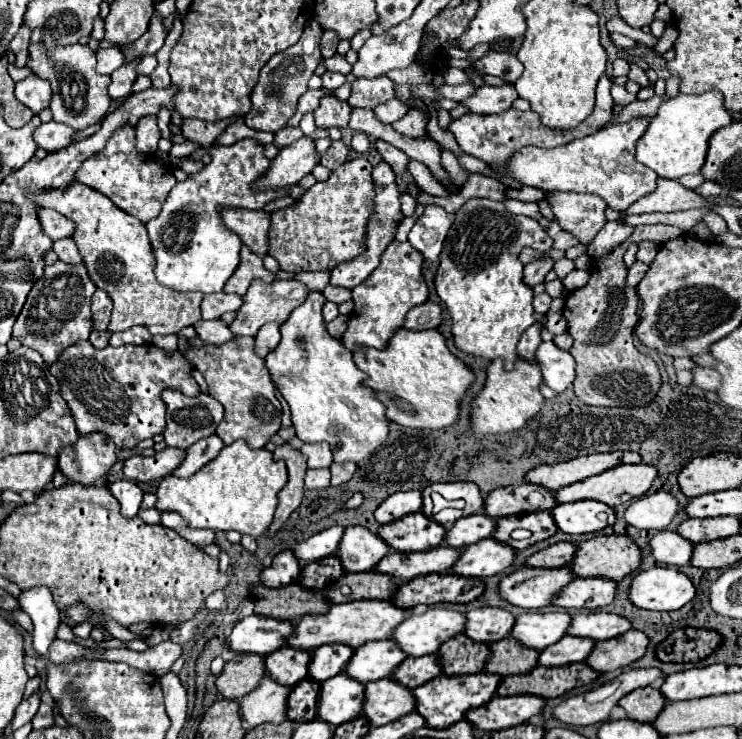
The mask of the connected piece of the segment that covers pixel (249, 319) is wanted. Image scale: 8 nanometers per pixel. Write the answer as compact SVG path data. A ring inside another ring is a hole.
M274 280L274 284L260 284L260 282L254 282L246 296L244 296L244 304L242 308L238 310L238 316L234 320L234 324L230 326L232 334L238 334L238 336L256 336L256 332L268 324L268 322L286 322L290 312L294 308L298 308L300 304L304 304L308 296L308 288L306 284L298 282L298 280Z

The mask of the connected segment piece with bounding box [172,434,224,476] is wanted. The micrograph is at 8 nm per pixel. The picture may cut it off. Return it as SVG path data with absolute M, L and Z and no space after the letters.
M212 434L204 440L198 440L196 444L192 444L192 448L186 450L184 462L172 474L174 476L192 476L204 464L208 464L222 450L222 446L224 446L224 442L216 434Z

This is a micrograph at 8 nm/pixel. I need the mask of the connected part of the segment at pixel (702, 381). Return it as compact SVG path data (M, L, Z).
M698 366L698 368L692 370L692 374L694 374L694 384L704 388L704 390L714 390L716 392L722 384L722 376L714 368Z

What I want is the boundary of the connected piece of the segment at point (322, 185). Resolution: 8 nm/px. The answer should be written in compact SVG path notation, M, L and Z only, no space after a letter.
M354 158L344 162L338 170L330 174L326 182L316 182L296 206L278 210L272 214L272 232L270 232L270 256L278 260L280 268L286 272L314 272L314 270L332 270L336 264L354 260L364 250L364 232L368 216L372 212L372 166L364 158Z

